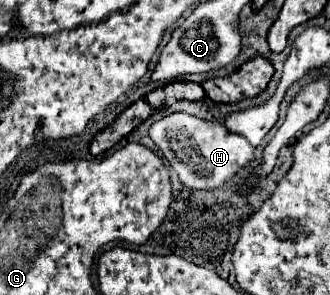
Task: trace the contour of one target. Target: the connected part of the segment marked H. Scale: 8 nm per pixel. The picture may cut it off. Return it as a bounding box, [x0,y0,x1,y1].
[149,113,253,191]

